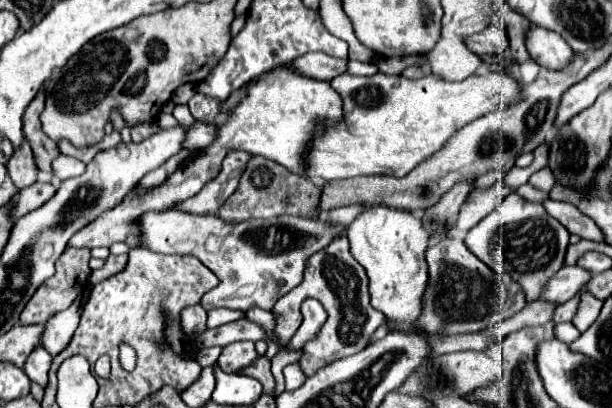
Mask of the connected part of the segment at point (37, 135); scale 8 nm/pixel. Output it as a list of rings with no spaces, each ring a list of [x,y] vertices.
[[[40,88],[36,98],[30,102],[30,106],[24,112],[24,136],[32,146],[38,168],[50,172],[52,170],[50,164],[54,158],[60,156],[60,150],[58,150],[58,144],[52,142],[40,128],[40,112],[44,110],[44,102],[46,102],[46,94],[44,94],[44,88]]]

